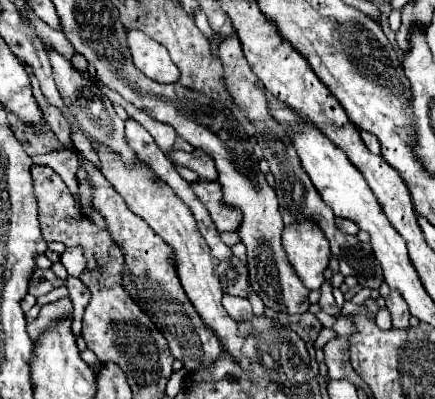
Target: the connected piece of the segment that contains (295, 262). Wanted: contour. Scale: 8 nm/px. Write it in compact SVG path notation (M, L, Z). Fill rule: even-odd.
M312 219L284 227L282 245L302 283L312 291L320 289L324 269L330 261L330 247L322 229Z

